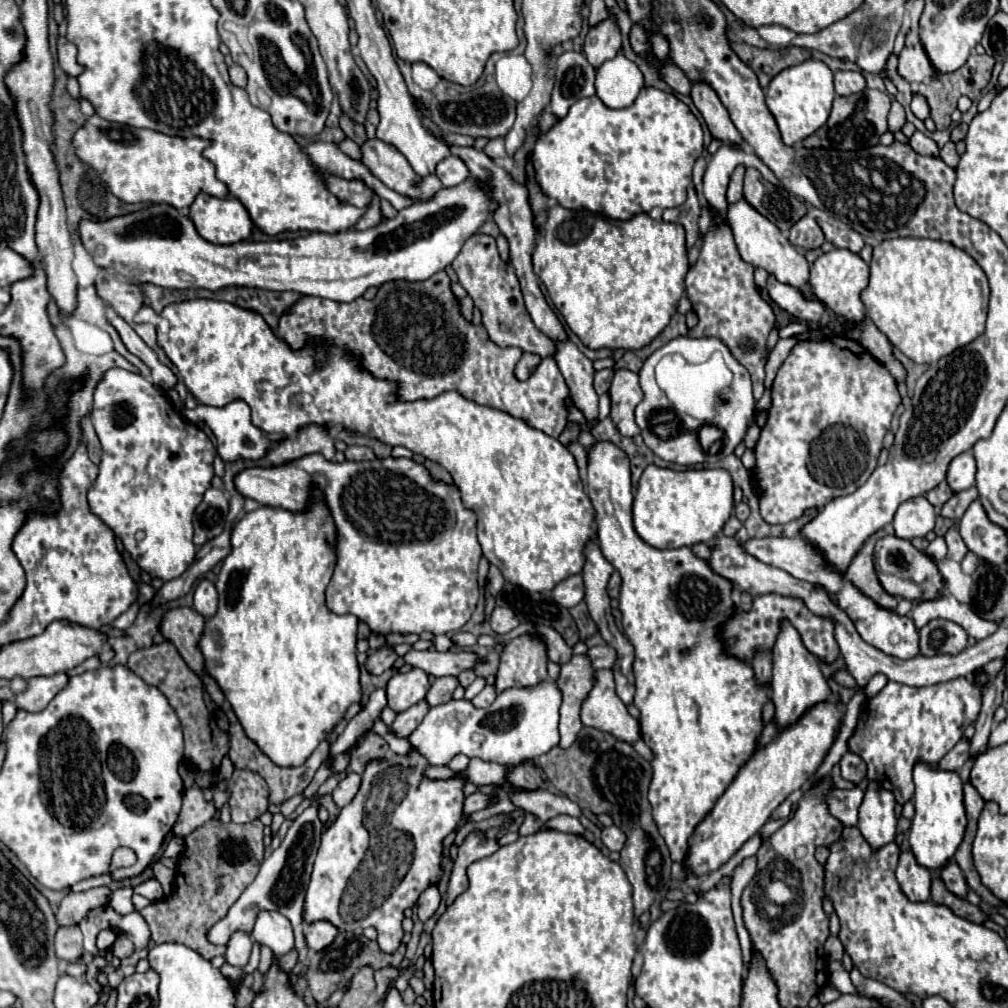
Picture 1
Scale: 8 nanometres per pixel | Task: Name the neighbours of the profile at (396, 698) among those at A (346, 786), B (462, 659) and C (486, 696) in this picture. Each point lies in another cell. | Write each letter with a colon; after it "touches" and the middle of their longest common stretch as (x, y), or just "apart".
A: apart
B: touches (421, 669)
C: apart

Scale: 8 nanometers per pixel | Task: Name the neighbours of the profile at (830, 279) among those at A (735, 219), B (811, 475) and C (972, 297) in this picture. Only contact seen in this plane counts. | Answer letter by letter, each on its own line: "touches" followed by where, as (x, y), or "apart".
A: touches (809, 273)
B: touches (851, 338)
C: touches (863, 289)

